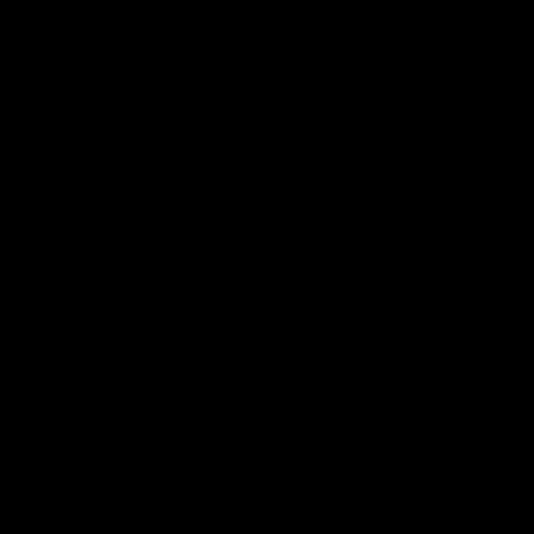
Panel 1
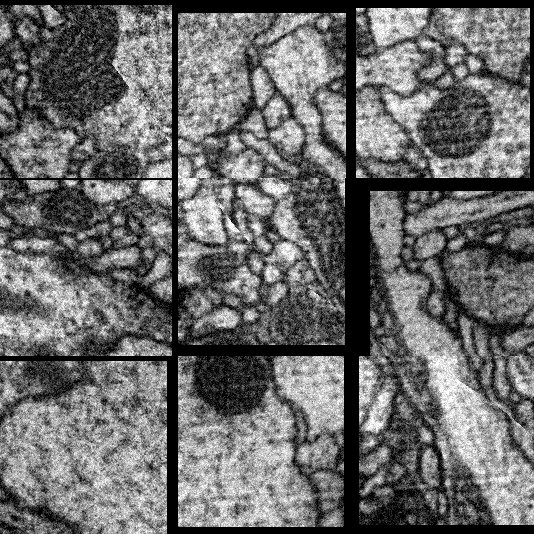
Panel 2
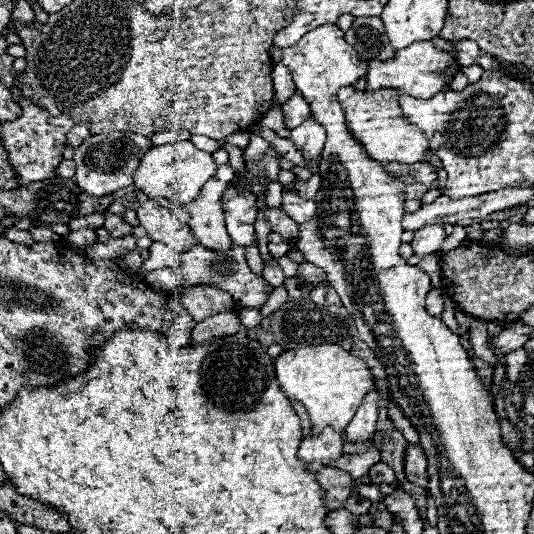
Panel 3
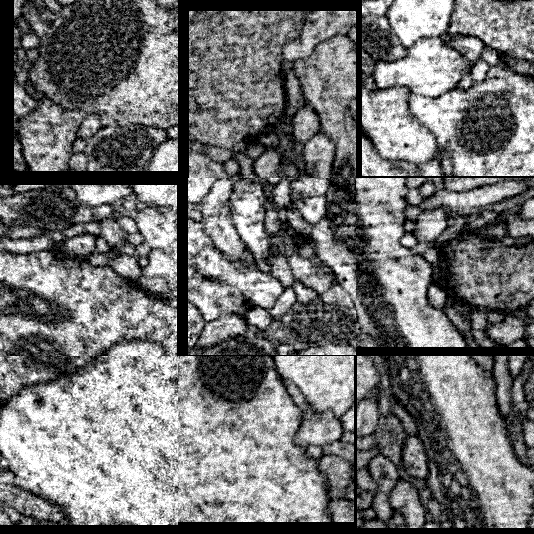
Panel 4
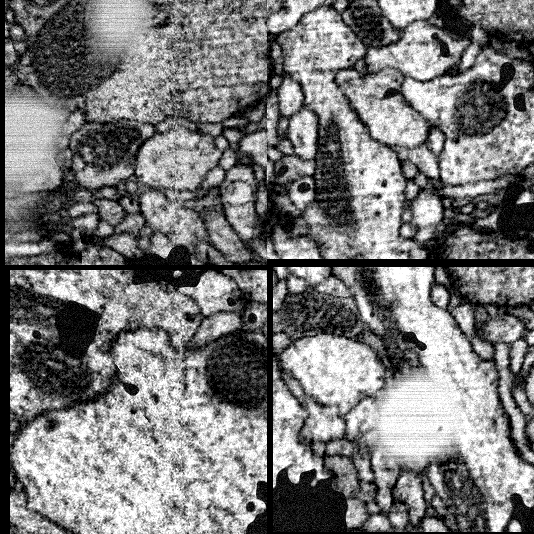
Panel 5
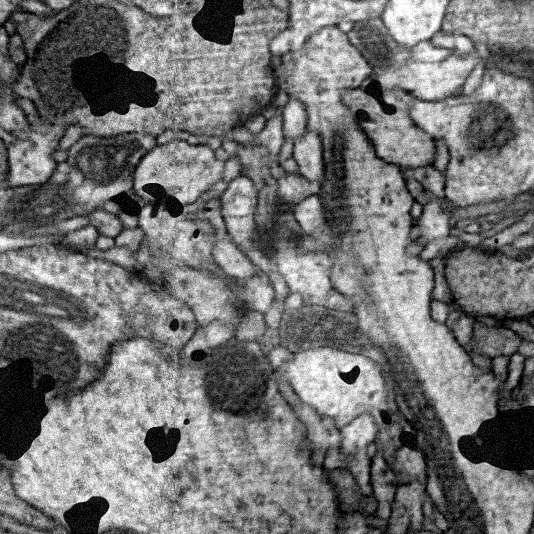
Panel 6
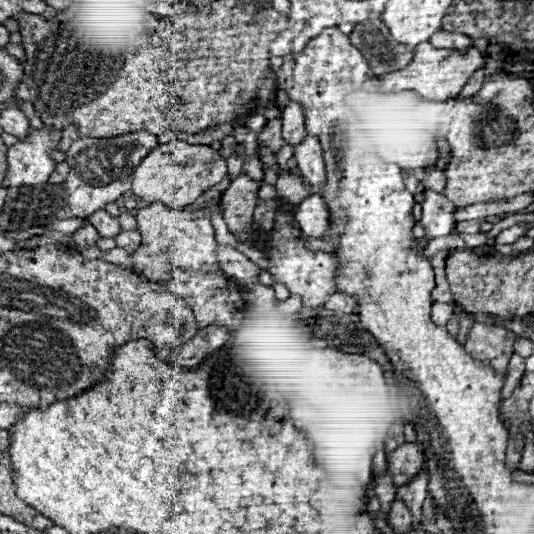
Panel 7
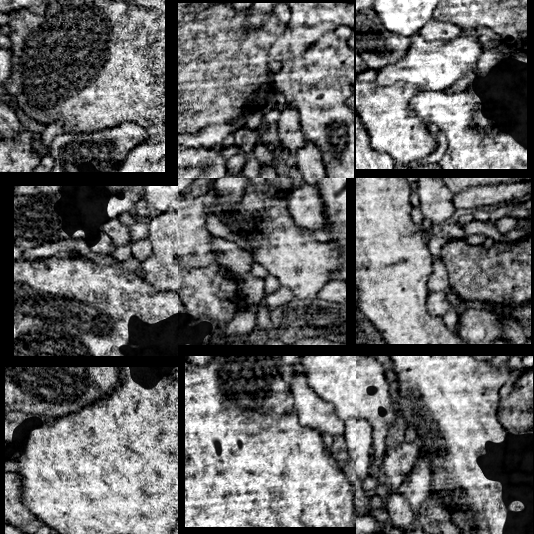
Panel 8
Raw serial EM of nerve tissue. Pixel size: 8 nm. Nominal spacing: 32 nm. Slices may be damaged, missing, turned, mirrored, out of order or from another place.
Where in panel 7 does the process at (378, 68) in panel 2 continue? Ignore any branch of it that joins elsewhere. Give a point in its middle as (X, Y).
(435, 74)

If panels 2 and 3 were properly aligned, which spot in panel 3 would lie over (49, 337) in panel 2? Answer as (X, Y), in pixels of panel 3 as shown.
(45, 325)

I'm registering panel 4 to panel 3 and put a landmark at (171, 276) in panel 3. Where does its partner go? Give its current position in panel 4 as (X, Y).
(169, 283)

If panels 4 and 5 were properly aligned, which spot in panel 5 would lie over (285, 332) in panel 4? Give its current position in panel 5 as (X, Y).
(278, 320)

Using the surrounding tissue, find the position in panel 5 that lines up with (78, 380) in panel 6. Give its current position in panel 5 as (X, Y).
(92, 393)

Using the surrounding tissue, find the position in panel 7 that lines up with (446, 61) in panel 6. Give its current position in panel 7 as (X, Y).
(446, 61)

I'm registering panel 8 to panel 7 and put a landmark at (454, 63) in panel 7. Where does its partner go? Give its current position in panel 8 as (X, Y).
(446, 54)

